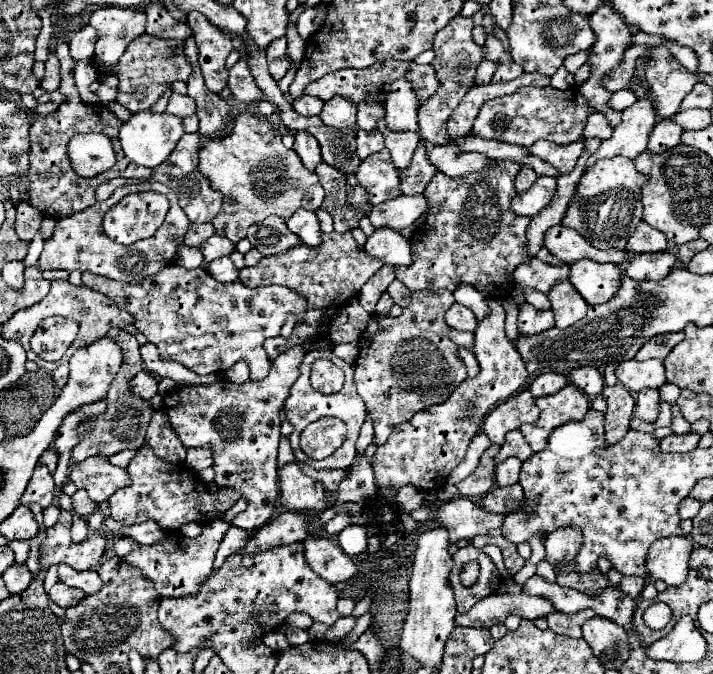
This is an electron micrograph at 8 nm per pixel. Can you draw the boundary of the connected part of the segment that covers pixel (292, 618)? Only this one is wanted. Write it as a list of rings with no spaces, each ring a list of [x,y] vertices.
[[[292,613],[286,621],[286,627],[309,629],[313,624],[312,618],[305,613]]]

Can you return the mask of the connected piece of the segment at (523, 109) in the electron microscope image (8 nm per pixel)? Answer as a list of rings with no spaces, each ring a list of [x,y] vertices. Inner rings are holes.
[[[528,87],[520,89],[520,93],[486,101],[474,121],[472,133],[482,139],[496,139],[522,147],[530,147],[538,139],[550,139],[556,145],[570,145],[582,139],[584,125],[592,113],[594,109],[584,95],[574,89],[560,91],[554,87]]]

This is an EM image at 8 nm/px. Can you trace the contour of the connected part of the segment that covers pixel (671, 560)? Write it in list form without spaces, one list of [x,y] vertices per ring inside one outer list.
[[[664,537],[650,545],[646,569],[652,579],[662,579],[666,585],[682,585],[688,577],[688,559],[694,545],[688,537]]]

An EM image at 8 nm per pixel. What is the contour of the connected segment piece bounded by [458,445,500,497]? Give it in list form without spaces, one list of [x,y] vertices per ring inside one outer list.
[[[490,445],[484,455],[480,457],[480,463],[476,467],[476,471],[458,483],[458,493],[462,497],[484,497],[484,493],[488,493],[488,489],[492,489],[494,485],[494,455],[498,453],[498,445]]]

